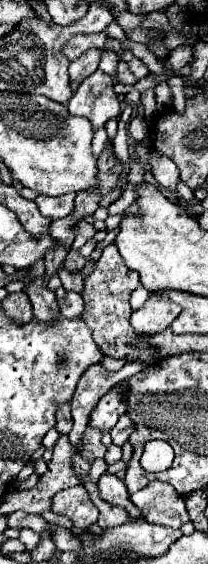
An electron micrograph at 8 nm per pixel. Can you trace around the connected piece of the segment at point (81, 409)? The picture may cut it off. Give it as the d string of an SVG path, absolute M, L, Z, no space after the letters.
M130 362L126 364L122 370L118 372L108 372L102 364L94 364L90 366L78 380L74 398L70 402L70 412L72 412L72 420L74 420L74 428L70 432L70 444L78 446L80 438L88 426L88 416L94 410L94 406L98 404L98 400L112 390L116 384L120 384L122 380L130 378L132 374L144 370L146 366L138 364L138 362Z

